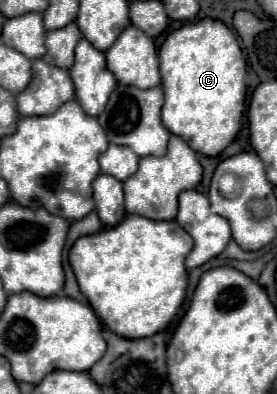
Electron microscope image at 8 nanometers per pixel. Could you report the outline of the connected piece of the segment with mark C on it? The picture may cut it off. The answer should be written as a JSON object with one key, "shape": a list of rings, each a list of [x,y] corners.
{"shape":[[[204,18],[200,22],[190,22],[178,30],[174,30],[160,48],[160,74],[162,74],[162,90],[164,90],[164,106],[162,106],[162,122],[164,126],[180,136],[182,140],[192,140],[188,146],[202,156],[218,156],[240,132],[242,116],[246,108],[246,62],[240,50],[240,44],[234,32],[220,20]]]}

